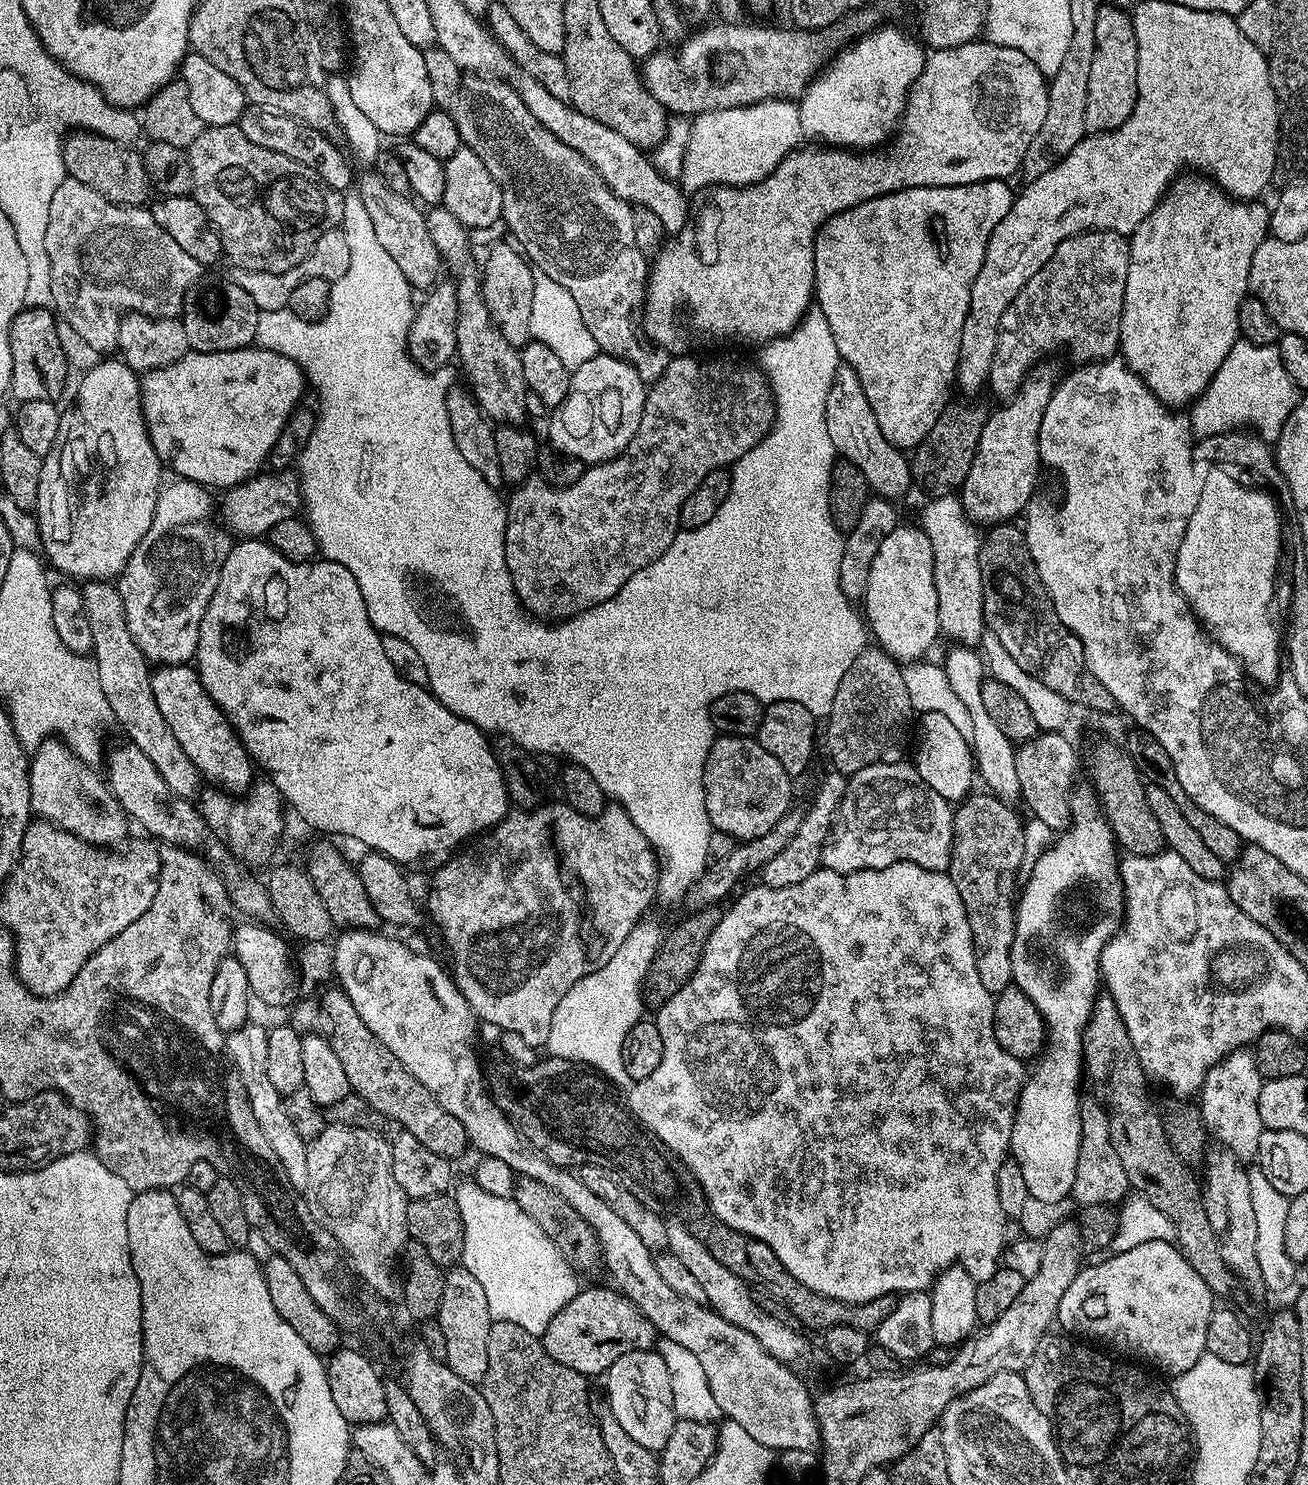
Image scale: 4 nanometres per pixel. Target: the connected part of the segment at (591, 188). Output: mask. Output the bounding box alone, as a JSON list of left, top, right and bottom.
[450,74,670,382]

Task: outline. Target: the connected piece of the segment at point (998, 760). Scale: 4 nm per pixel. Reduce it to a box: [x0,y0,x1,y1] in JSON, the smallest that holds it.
[943,646,1021,802]

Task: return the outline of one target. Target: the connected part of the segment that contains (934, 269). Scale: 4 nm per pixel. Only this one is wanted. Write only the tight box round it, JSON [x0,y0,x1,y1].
[814,180,1014,450]

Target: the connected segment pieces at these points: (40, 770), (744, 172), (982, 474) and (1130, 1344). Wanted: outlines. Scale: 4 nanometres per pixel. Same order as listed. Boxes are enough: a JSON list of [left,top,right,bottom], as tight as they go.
[[28,740,129,846],[678,98,801,193],[958,358,1062,526],[1058,1240,1214,1378]]

